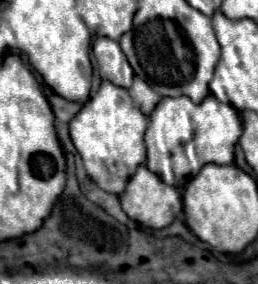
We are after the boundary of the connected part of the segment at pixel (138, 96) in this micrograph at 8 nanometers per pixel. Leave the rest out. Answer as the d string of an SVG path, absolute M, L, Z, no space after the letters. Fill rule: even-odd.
M139 78L133 80L133 86L129 88L129 94L131 94L133 102L141 108L141 112L147 114L147 116L153 112L153 108L155 108L157 102L161 100L161 96L159 96L157 92L153 92L147 82L143 82L143 80L139 80Z

